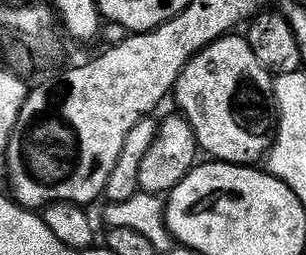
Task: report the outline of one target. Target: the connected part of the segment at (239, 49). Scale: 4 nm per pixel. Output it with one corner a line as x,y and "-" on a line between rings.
229,33
214,40
196,55
188,58
188,64
178,73
174,96
175,110
184,116
185,121
194,129
197,148
205,156
222,163
242,163
256,165
267,156
277,130
277,113
272,98
274,76
254,57
247,38
240,33

